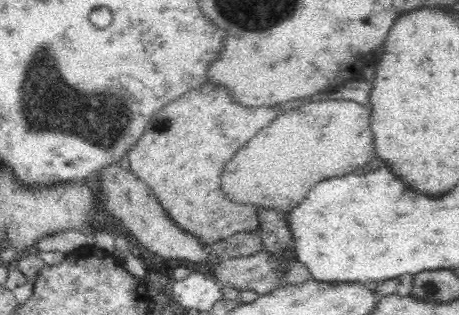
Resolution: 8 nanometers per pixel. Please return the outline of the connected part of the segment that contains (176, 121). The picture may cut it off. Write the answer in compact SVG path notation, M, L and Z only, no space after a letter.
M207 83L201 91L201 97L195 97L193 89L161 111L161 121L167 123L165 131L155 131L153 121L147 125L143 137L127 153L129 170L153 189L171 220L185 232L197 236L205 247L239 232L252 232L259 228L259 207L239 205L231 199L225 199L225 191L221 189L221 175L229 159L277 115L281 115L281 111L259 111L249 109L247 105L237 105L225 87L215 87Z

